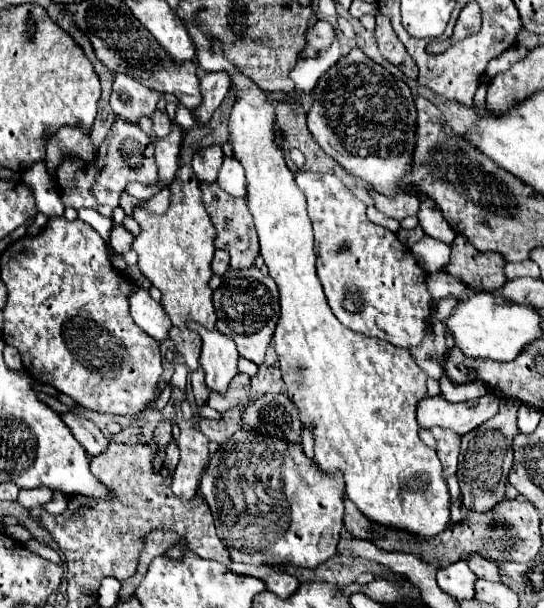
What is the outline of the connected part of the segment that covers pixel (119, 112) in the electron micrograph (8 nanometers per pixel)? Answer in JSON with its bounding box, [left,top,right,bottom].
[111,75,159,125]

